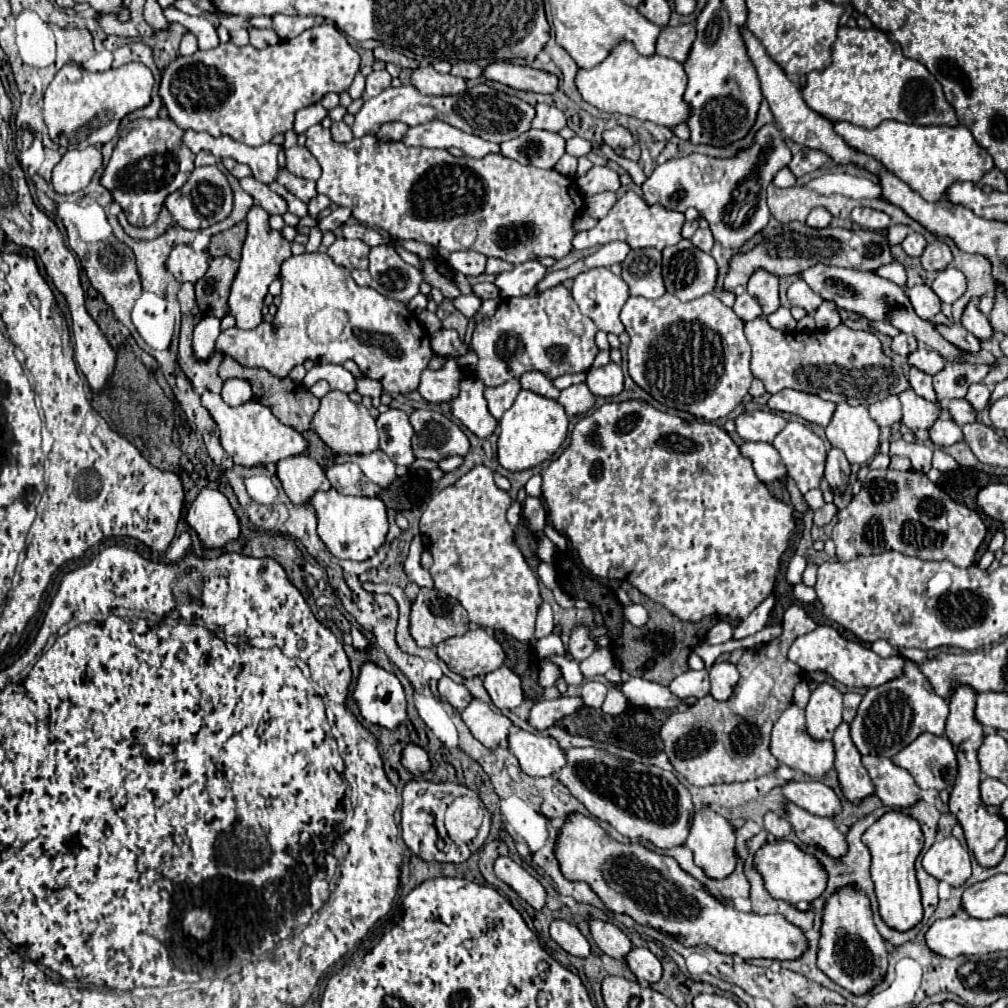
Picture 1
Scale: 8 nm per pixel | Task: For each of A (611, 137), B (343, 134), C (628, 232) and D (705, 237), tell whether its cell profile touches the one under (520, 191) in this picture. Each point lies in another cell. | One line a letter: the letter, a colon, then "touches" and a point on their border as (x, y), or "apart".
A: apart
B: touches (336, 141)
C: touches (572, 241)
D: apart

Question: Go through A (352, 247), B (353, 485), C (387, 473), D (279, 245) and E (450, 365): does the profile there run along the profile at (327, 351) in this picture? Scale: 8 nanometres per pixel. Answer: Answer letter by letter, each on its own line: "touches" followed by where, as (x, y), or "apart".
A: touches (336, 263)
B: apart
C: apart
D: touches (249, 328)
E: touches (420, 377)

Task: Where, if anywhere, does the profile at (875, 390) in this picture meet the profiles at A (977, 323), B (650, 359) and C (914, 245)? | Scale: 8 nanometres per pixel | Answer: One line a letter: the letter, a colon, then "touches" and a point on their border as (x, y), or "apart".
A: apart
B: touches (750, 349)
C: apart

